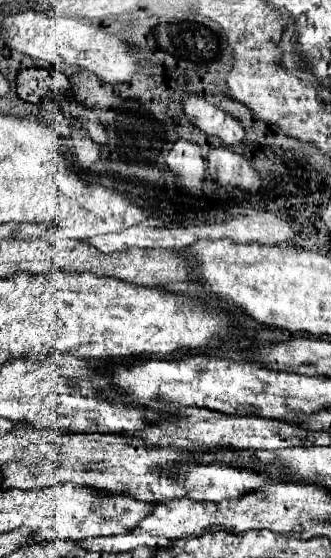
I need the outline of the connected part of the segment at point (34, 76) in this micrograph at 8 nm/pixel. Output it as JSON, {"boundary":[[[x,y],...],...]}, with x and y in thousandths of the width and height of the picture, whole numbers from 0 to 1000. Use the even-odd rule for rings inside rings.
{"boundary":[[[69,122],[51,133],[51,172],[76,183],[118,183],[154,165],[154,129],[130,122]]]}

